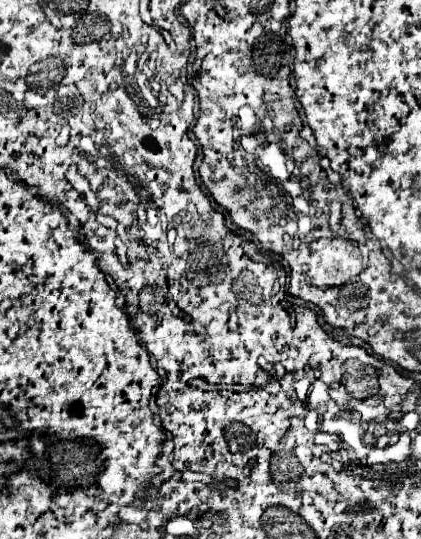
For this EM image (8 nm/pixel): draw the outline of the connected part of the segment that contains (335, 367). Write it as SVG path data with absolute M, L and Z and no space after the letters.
M293 306L296 313L296 330L293 329L293 345L301 358L307 358L305 365L306 375L311 381L317 379L324 382L328 387L333 383L340 383L343 374L344 362L352 358L352 346L343 346L340 342L331 338L321 325L314 320L314 311L306 306Z

